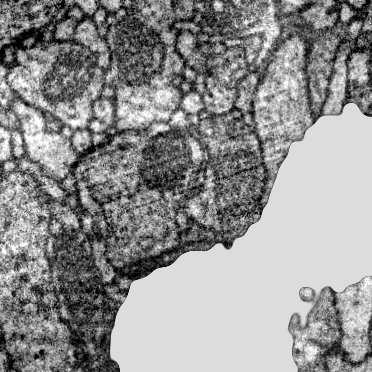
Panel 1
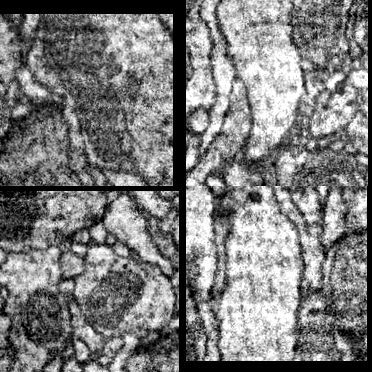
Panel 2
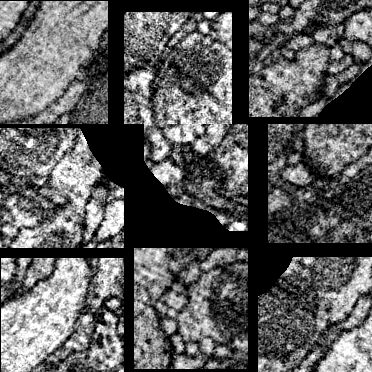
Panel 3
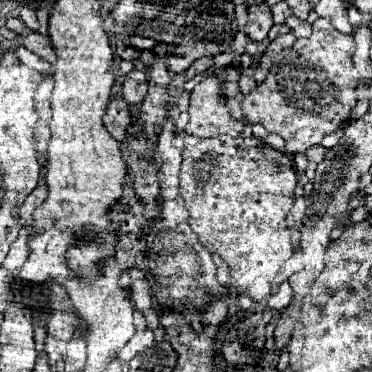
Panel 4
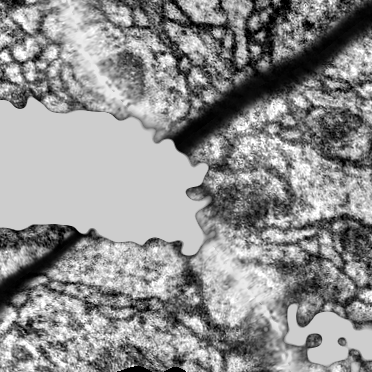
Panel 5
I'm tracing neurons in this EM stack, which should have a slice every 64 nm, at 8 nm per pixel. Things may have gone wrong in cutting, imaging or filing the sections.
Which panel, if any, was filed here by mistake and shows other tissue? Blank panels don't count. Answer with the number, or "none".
none

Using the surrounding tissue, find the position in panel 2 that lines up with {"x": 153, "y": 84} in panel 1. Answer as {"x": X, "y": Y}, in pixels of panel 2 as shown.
{"x": 27, "y": 292}

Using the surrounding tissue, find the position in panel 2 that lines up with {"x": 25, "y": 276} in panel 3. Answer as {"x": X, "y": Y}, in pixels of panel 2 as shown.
{"x": 233, "y": 106}

